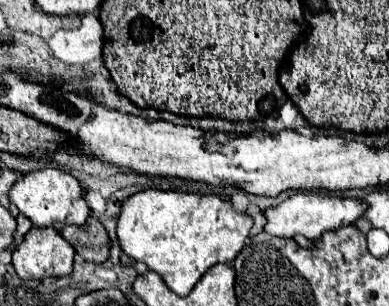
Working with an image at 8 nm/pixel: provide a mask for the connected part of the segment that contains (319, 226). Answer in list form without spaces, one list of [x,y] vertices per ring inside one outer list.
[[[296,191],[292,197],[282,201],[276,207],[268,207],[264,211],[266,217],[266,233],[276,237],[294,237],[304,235],[310,241],[320,239],[326,231],[334,231],[338,227],[346,227],[362,217],[364,203],[360,199],[344,199],[338,195],[326,195],[326,193],[308,193],[308,191]]]

